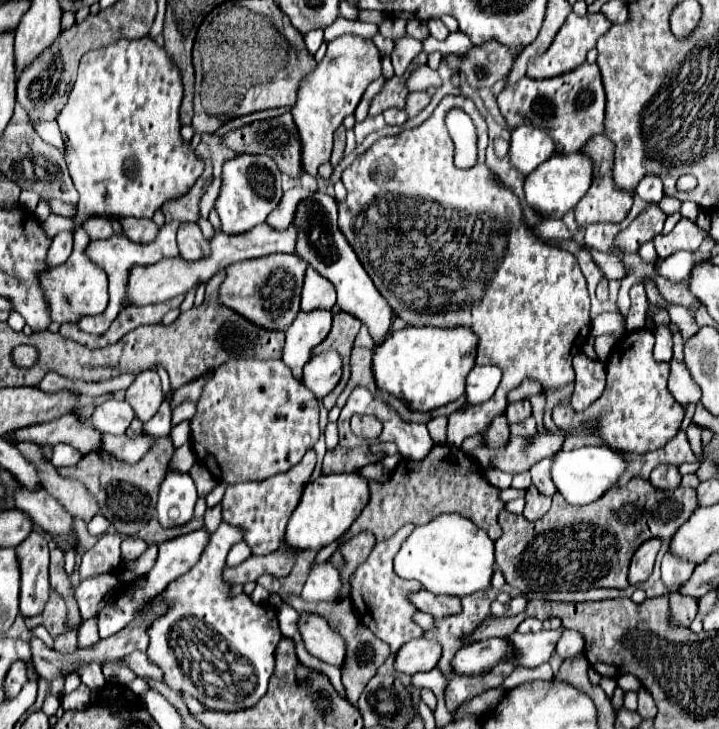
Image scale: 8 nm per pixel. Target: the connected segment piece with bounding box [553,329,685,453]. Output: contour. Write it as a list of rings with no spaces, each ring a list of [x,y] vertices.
[[[647,329],[629,331],[617,339],[607,359],[607,385],[603,395],[581,413],[567,403],[557,405],[553,409],[553,423],[559,429],[569,429],[573,423],[581,423],[581,419],[601,419],[597,437],[611,449],[623,453],[647,453],[661,449],[677,435],[685,415],[683,407],[667,391],[667,377],[669,363],[653,359],[653,335]]]

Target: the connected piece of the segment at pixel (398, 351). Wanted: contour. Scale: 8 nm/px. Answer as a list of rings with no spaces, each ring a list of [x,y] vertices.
[[[407,327],[403,331],[393,331],[393,335],[389,335],[387,341],[375,349],[375,381],[383,391],[405,401],[409,409],[433,411],[465,393],[465,379],[475,367],[477,343],[479,337],[467,327]]]

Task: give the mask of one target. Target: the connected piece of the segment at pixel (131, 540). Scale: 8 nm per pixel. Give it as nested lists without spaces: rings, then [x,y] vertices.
[[[125,537],[123,543],[121,543],[123,561],[133,561],[133,559],[137,559],[145,549],[147,549],[147,543],[145,543],[145,541],[135,539],[135,537]]]

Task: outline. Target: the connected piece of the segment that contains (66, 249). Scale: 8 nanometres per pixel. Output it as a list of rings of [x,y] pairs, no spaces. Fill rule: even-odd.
[[[63,231],[63,233],[55,235],[51,249],[49,249],[49,265],[57,267],[57,265],[65,263],[69,259],[71,251],[73,251],[73,233]]]

